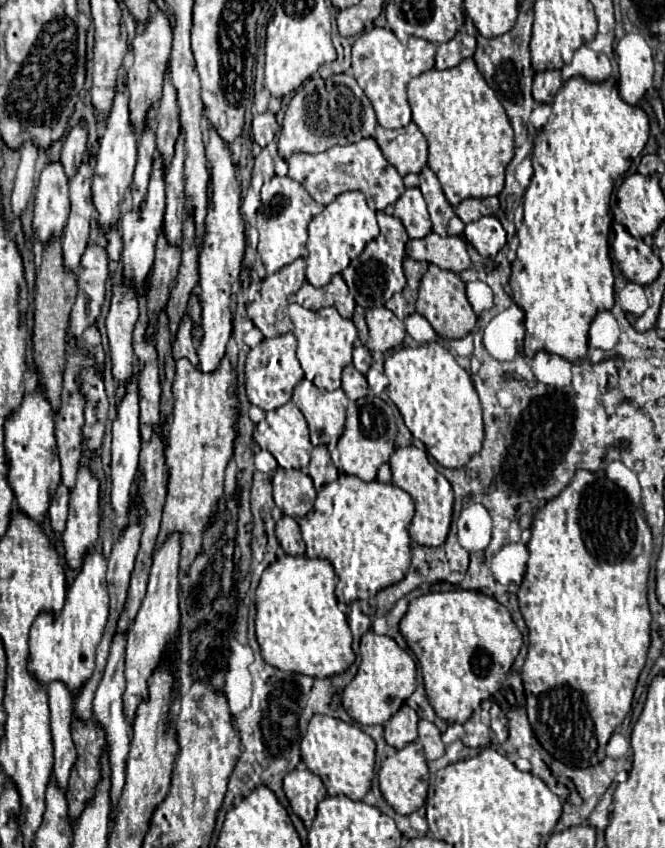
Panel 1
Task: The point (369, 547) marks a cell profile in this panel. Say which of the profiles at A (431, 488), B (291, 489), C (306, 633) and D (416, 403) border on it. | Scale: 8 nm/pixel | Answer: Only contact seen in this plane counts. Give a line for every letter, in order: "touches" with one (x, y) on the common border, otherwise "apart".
A: touches (413, 508)
B: touches (311, 508)
C: touches (334, 571)
D: apart

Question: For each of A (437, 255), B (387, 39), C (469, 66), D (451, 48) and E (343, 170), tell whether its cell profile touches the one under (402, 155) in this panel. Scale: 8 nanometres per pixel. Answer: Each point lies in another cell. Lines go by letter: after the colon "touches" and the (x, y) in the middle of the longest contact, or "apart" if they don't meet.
A: apart
B: touches (394, 128)
C: touches (424, 137)
D: apart
E: touches (386, 157)

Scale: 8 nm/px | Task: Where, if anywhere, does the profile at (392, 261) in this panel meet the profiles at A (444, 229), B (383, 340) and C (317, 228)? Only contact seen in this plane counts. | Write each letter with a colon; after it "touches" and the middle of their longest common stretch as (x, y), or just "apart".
A: apart
B: touches (375, 307)
C: touches (366, 244)

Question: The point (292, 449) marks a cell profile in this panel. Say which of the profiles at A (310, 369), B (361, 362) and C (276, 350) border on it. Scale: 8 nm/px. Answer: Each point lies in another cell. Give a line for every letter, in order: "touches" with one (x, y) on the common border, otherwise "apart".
A: apart
B: apart
C: touches (279, 407)

